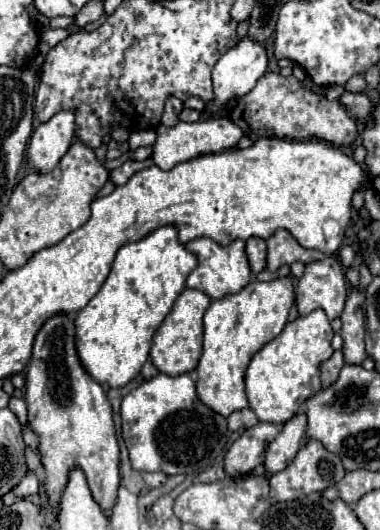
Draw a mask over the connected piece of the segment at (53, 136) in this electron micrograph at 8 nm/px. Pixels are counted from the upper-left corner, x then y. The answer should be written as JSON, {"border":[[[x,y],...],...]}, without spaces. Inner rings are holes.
{"border":[[[73,110],[57,112],[51,120],[39,124],[39,128],[33,132],[27,146],[29,166],[33,170],[51,172],[63,158],[63,154],[69,150],[73,138],[75,138],[75,112]]]}

